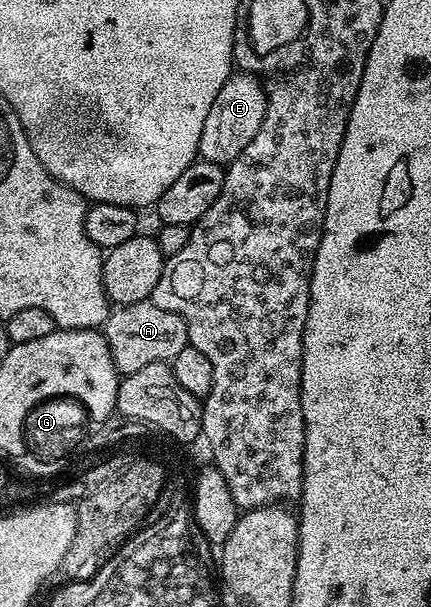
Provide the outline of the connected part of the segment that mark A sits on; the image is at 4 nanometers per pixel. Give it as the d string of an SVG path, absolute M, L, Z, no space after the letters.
M151 299L133 305L121 305L109 312L102 332L110 347L110 355L121 375L127 375L147 367L149 363L171 362L178 351L188 345L188 328L182 318L166 307L158 307Z

